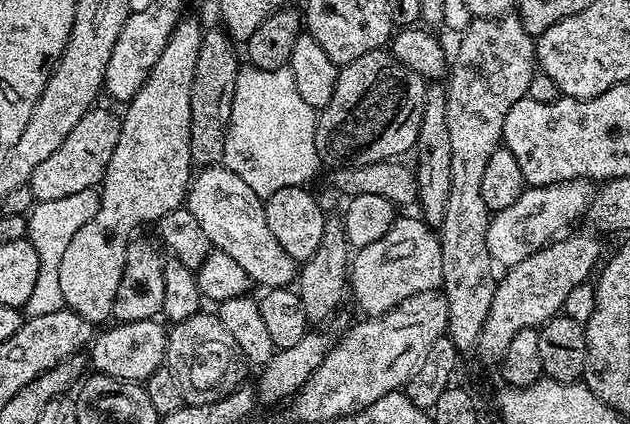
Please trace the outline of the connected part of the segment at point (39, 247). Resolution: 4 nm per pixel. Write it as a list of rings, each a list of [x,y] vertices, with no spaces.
[[[91,188],[79,191],[79,195],[71,195],[67,199],[37,201],[34,204],[27,217],[27,239],[39,255],[39,276],[35,282],[35,291],[31,291],[31,299],[27,299],[23,307],[25,317],[51,315],[51,311],[59,311],[65,305],[63,291],[59,288],[59,262],[63,260],[75,231],[79,231],[79,227],[83,227],[87,219],[95,216],[95,211],[99,211],[100,202],[100,192],[96,188]]]

